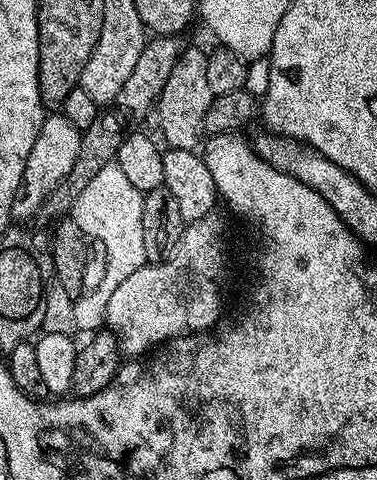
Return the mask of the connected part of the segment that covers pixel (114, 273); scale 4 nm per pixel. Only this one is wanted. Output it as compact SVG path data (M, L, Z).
M112 162L106 164L89 181L89 186L85 186L85 190L81 190L77 202L73 202L69 216L77 222L77 226L83 231L84 236L92 241L100 240L104 250L107 251L107 269L104 270L99 285L88 296L80 295L75 300L76 329L98 329L107 317L107 307L109 298L113 298L113 290L117 290L117 286L121 282L125 282L125 278L129 278L129 274L133 274L133 270L148 263L145 254L145 234L141 230L143 197L144 193L139 192L137 187L133 186L128 178L125 178L121 166Z

